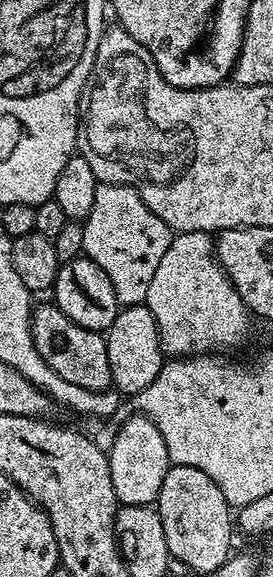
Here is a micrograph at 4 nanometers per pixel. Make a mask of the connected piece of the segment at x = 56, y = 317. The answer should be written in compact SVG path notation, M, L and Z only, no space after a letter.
M51 301L44 302L32 311L32 339L34 348L62 380L78 384L81 392L107 391L112 386L107 340L98 330L87 330L66 316Z

